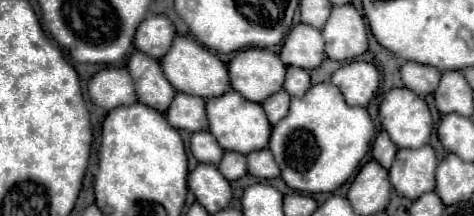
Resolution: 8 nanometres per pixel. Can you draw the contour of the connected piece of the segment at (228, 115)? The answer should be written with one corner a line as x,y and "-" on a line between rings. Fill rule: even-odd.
228,90
220,98
210,98
206,100
206,114
208,114
208,124
210,124
210,134
224,146
224,150
234,150
240,154
250,154
252,150
262,150
268,146
272,126
268,118
264,118
264,110
256,102
248,102
236,90

